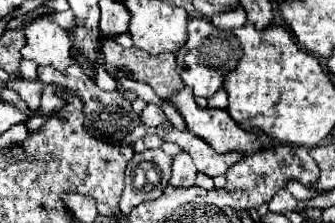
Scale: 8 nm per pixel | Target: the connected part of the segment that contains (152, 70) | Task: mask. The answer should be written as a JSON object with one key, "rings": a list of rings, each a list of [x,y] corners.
{"rings":[[[103,37],[103,55],[105,69],[115,81],[123,77],[143,81],[151,85],[161,99],[171,97],[171,93],[183,85],[175,71],[177,59],[171,53],[163,53],[163,57],[151,57],[135,47],[123,49],[111,37]]]}

